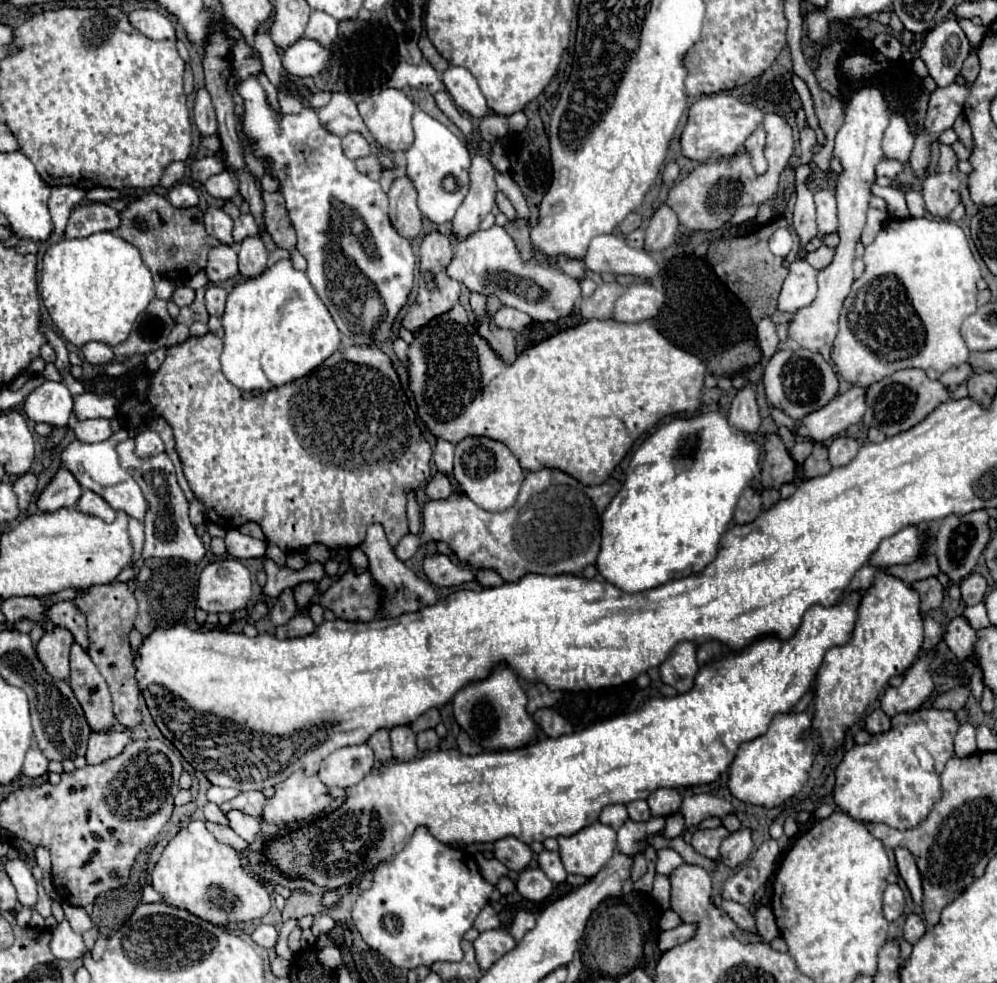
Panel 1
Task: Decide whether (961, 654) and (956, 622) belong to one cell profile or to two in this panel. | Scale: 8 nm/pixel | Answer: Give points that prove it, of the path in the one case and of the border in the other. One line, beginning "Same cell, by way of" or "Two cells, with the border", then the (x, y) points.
Same cell, by way of (966, 639), (963, 627)

